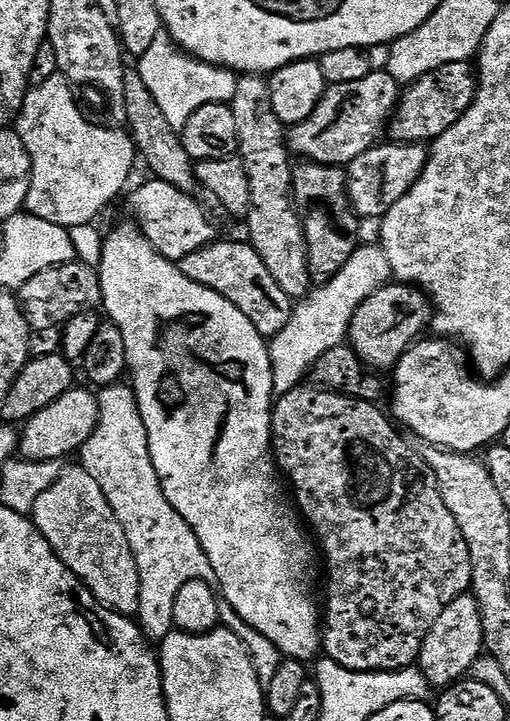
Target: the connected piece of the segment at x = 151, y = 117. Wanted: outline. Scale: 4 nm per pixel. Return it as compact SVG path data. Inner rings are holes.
M128 78L125 82L125 118L123 123L131 136L136 155L149 168L155 179L166 182L178 190L192 194L197 191L194 162L185 154L180 145L177 129L170 126L152 98L146 86L138 78Z

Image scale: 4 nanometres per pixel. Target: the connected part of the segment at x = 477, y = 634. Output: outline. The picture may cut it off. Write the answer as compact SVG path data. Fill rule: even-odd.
M461 594L446 605L442 614L438 614L438 618L430 626L422 642L418 669L420 668L421 674L436 690L443 690L455 684L457 680L465 679L472 663L479 658L480 652L482 656L484 651L484 631L478 602L471 594Z

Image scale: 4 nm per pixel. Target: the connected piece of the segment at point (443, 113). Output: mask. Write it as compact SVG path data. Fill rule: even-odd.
M454 62L438 70L430 70L430 74L407 85L401 91L396 111L390 117L391 139L398 144L423 145L439 138L446 130L450 130L450 126L454 126L454 122L458 122L458 118L472 104L476 96L477 79L471 63Z

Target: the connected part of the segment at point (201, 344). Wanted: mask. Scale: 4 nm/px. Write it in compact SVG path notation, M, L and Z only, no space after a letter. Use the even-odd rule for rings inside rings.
M127 223L122 225L121 228L114 229L105 238L104 249L100 252L98 271L101 301L103 310L108 311L107 319L120 331L122 342L126 346L126 362L128 363L126 372L130 377L130 387L136 396L136 405L148 435L148 456L152 459L152 465L158 474L162 490L166 494L170 506L174 506L174 510L190 526L190 530L194 530L194 534L206 554L208 564L212 568L212 576L218 585L218 592L223 603L227 607L233 608L254 631L272 642L281 657L308 662L308 659L315 652L319 653L322 648L322 638L318 625L318 604L317 601L316 604L312 601L312 563L315 560L317 563L318 552L310 539L309 533L302 527L302 520L297 509L289 501L289 505L284 501L284 492L280 489L281 477L278 475L277 465L270 459L274 393L272 391L272 363L268 357L268 344L265 337L260 336L256 327L238 310L238 306L222 299L214 290L210 290L201 284L194 284L190 278L186 278L184 274L179 272L173 261L168 260L162 254L158 254L154 250L154 246L150 246L150 242L145 239L135 223Z

